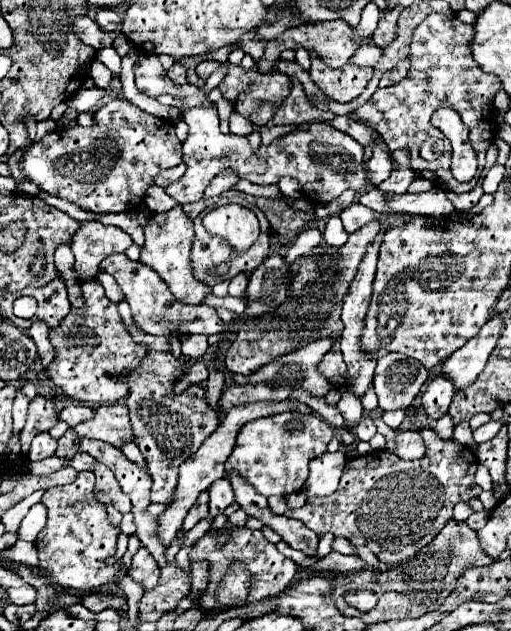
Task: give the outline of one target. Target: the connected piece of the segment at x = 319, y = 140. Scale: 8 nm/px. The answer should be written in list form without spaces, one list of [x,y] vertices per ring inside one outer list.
[[[215,102],[187,110],[183,120],[189,126],[189,138],[183,142],[183,162],[187,164],[187,172],[179,182],[165,188],[167,194],[173,196],[179,204],[201,200],[211,178],[223,168],[237,170],[241,178],[253,184],[277,184],[285,176],[295,178],[305,198],[315,204],[327,204],[339,198],[347,188],[361,192],[369,182],[363,160],[363,146],[329,124],[319,122],[309,130],[295,130],[277,138],[269,146],[259,146],[259,150],[253,150],[245,136],[221,134]]]

